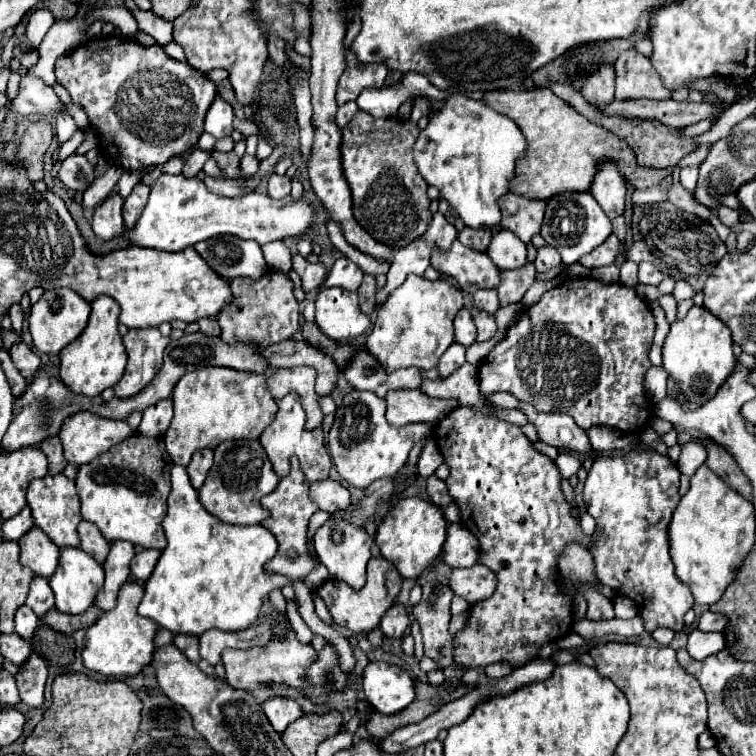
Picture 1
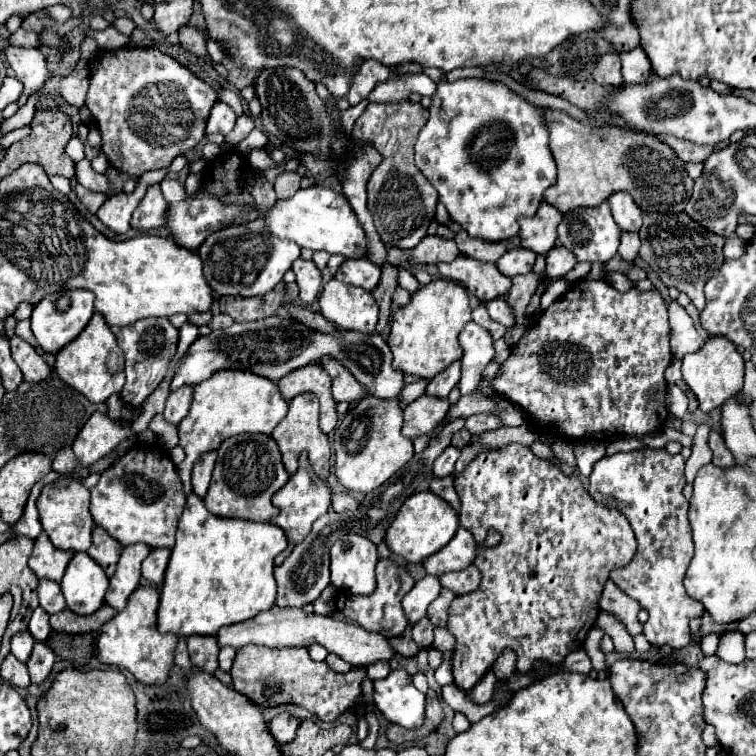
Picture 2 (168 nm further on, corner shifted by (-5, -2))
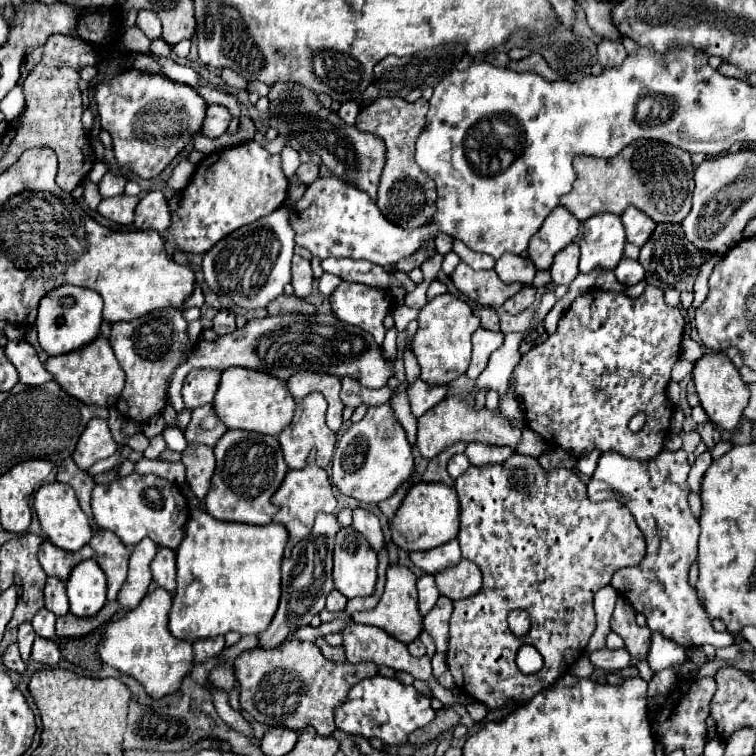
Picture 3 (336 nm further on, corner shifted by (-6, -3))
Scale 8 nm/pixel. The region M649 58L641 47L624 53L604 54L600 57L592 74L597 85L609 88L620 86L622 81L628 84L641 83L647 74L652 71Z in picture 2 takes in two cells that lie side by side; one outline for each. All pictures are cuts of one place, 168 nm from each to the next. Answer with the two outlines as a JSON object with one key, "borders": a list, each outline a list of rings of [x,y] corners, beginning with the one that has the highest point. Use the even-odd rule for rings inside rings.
{"borders":[[[[641,47],[620,53],[620,58],[623,81],[628,84],[641,83],[647,74],[653,70],[649,58]]],[[[617,51],[600,57],[591,74],[593,81],[597,82],[597,85],[604,85],[609,88],[620,86],[623,81],[620,59],[620,53]]]]}

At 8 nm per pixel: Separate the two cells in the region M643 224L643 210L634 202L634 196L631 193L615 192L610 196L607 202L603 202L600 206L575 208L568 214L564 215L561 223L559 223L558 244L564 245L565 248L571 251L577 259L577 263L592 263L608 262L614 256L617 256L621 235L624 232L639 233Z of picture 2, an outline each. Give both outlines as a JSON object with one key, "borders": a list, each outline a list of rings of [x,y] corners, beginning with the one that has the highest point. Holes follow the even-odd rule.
{"borders":[[[[615,192],[607,203],[622,233],[639,233],[643,224],[643,210],[635,204],[633,194]]],[[[603,202],[600,206],[575,208],[564,215],[558,228],[558,244],[564,245],[577,259],[577,263],[608,262],[617,256],[622,230],[614,221],[610,205]]]]}

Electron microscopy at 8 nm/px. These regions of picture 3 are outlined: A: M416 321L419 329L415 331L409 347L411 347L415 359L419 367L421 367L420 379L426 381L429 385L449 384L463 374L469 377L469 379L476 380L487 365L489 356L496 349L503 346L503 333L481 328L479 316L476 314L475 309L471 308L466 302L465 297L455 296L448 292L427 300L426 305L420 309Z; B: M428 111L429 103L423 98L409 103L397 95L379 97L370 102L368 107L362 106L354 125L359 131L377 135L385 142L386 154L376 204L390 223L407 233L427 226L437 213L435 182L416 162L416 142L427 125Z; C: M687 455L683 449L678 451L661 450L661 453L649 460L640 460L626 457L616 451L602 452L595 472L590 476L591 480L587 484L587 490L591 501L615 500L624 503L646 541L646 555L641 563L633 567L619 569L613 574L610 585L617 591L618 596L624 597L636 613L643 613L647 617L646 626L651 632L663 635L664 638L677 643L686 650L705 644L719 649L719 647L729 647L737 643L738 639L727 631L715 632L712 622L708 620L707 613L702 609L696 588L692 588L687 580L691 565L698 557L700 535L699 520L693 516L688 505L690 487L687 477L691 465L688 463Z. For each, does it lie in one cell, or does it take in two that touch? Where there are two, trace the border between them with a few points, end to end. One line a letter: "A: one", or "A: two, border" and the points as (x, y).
A: two, border (479, 325), (471, 335), (471, 356), (464, 373)
B: one
C: one

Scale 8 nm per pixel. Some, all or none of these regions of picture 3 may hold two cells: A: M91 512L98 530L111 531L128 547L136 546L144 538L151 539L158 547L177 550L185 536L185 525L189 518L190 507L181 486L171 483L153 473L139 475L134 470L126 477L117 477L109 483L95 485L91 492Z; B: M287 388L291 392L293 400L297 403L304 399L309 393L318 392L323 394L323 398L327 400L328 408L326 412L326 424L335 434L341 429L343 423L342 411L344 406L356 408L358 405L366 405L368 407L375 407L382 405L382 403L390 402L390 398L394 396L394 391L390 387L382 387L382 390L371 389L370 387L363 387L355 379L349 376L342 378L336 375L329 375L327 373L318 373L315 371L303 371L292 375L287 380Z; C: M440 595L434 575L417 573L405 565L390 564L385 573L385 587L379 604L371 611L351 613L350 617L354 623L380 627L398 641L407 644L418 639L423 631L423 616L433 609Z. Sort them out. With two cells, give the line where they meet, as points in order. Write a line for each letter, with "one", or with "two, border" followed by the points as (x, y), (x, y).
A: one
B: two, border (341, 378), (339, 397), (344, 405)
C: two, border (419, 573), (415, 584), (417, 591), (416, 604), (417, 611), (422, 616)

